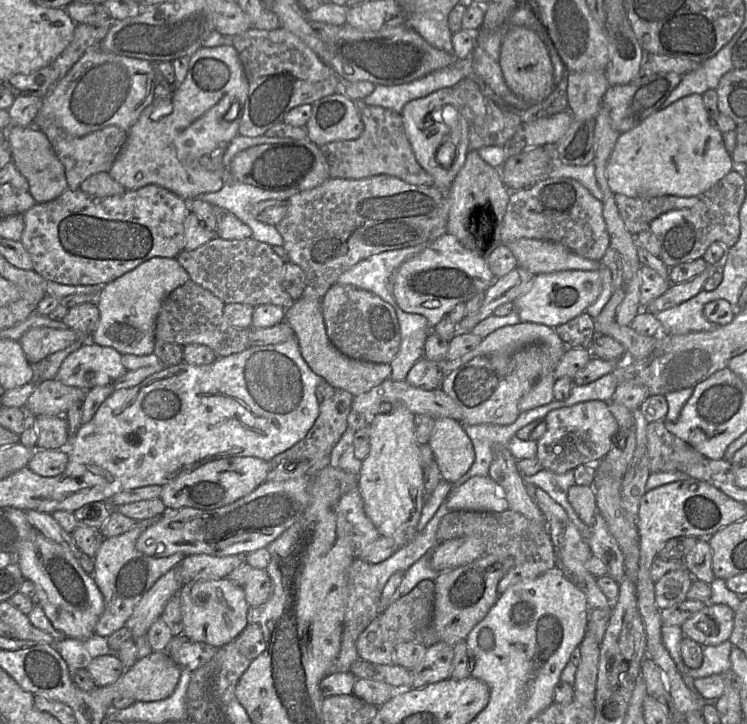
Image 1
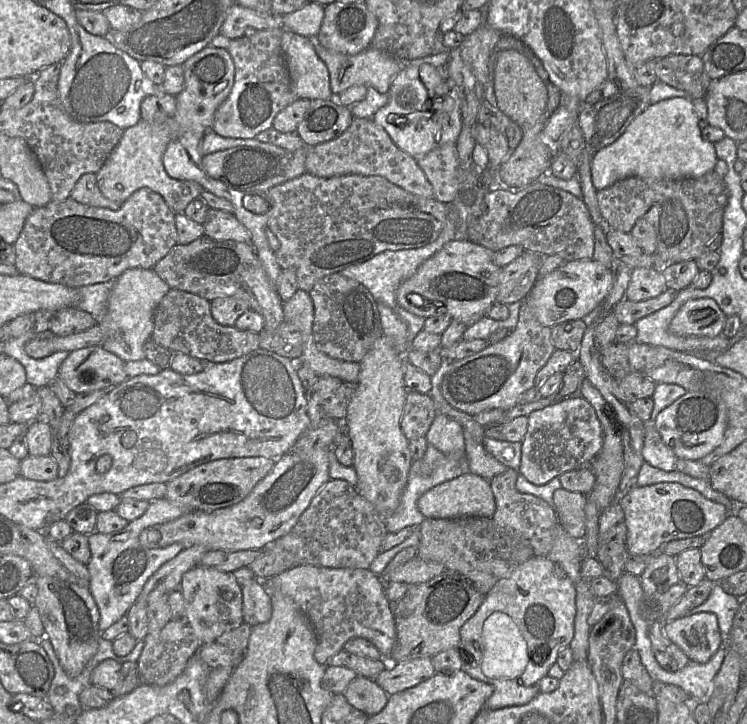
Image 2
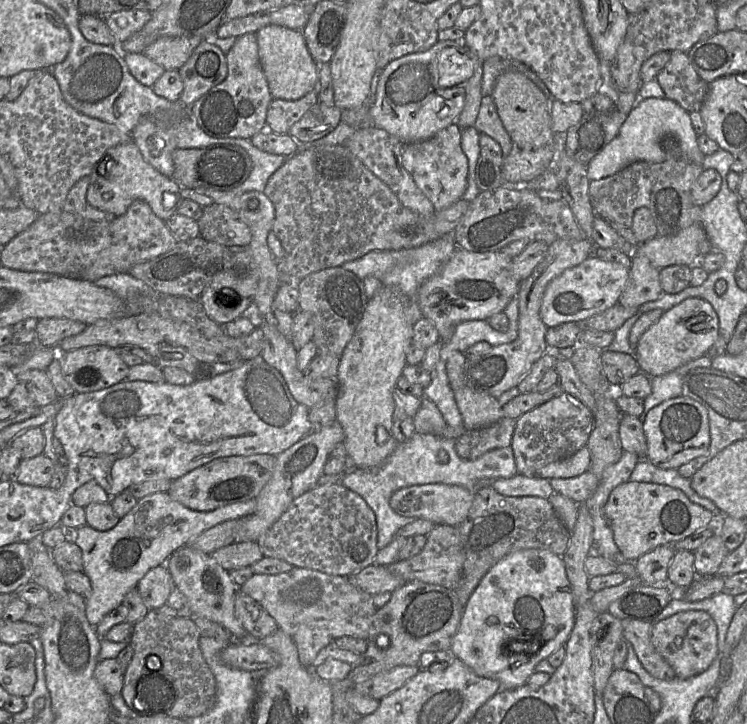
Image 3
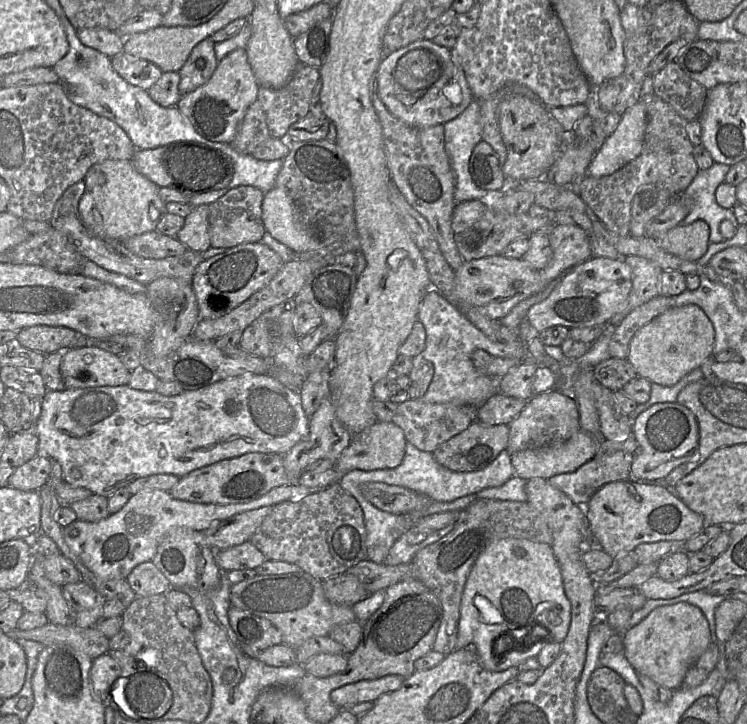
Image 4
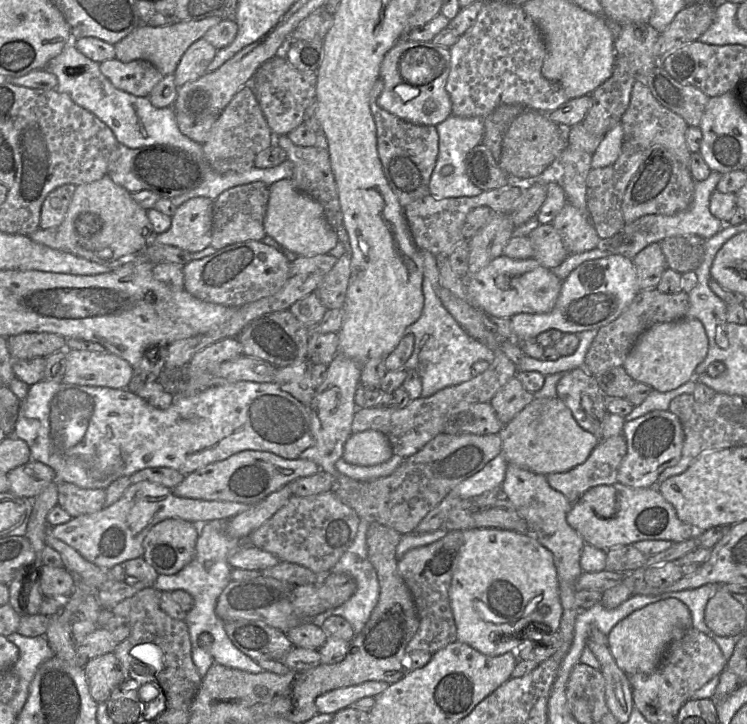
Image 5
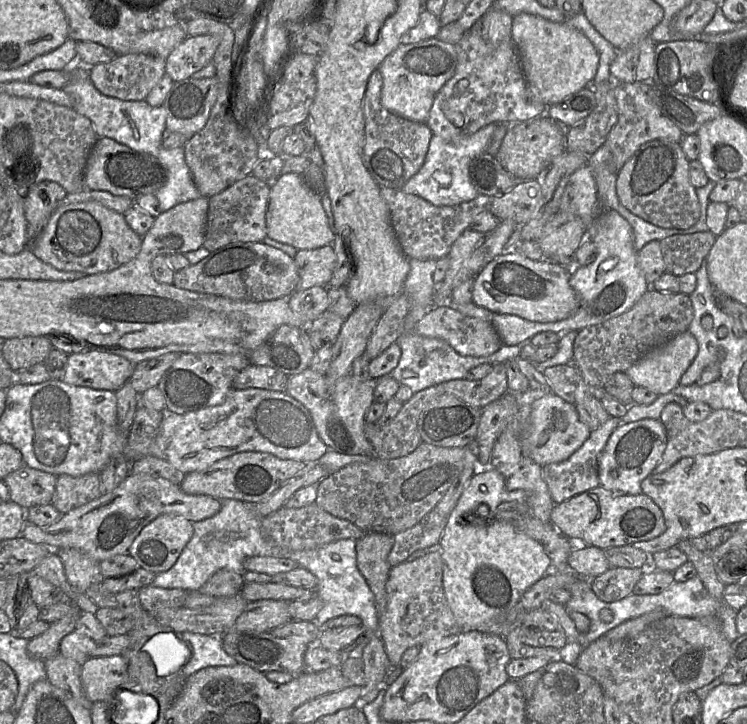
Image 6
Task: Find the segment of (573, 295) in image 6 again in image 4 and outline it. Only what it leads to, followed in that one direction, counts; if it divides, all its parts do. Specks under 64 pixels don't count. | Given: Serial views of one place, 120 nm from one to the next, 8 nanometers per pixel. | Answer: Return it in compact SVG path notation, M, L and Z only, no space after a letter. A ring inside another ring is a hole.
M504 255L463 261L454 273L459 298L492 319L501 320L518 303L542 290L541 274L538 270L522 259L508 258Z

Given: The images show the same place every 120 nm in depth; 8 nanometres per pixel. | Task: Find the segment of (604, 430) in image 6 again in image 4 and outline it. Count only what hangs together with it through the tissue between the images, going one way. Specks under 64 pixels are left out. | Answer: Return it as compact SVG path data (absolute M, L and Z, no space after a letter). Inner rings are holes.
M621 451L595 455L576 471L552 476L548 483L563 492L575 505L584 507L603 485L628 480L633 455Z

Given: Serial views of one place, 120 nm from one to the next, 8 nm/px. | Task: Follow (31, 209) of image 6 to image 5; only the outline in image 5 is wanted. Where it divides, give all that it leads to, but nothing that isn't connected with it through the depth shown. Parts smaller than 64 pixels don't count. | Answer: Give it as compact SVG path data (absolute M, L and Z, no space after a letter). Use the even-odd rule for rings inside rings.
M65 184L47 195L41 207L39 228L56 228L63 222L75 189L73 184Z

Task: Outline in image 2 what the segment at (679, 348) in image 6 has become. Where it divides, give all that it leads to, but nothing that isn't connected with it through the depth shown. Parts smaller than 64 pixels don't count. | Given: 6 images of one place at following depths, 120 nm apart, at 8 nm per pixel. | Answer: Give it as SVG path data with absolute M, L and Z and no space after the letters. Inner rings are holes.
M712 298L688 300L669 324L669 330L680 336L716 337L726 323L727 316Z

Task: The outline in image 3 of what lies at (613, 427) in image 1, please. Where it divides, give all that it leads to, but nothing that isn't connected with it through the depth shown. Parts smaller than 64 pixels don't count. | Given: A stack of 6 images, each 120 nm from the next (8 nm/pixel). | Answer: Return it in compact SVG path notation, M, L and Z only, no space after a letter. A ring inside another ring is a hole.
M562 393L516 420L511 447L518 473L535 477L544 466L571 456L587 445L594 426L591 410L577 398Z

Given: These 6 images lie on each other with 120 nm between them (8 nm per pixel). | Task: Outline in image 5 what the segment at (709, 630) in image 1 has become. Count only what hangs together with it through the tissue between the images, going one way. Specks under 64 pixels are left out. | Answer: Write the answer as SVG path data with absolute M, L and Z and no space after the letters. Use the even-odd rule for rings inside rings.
M666 599L633 612L618 622L607 635L607 647L616 665L625 674L650 674L658 667L666 647L691 627L688 607L678 599Z

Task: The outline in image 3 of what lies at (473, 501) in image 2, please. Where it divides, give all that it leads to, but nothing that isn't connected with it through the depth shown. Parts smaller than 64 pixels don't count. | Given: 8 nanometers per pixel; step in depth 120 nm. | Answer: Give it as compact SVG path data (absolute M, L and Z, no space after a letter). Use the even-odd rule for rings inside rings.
M433 483L414 485L395 491L390 498L391 508L402 516L425 519L436 524L459 525L468 516L475 492L458 485Z

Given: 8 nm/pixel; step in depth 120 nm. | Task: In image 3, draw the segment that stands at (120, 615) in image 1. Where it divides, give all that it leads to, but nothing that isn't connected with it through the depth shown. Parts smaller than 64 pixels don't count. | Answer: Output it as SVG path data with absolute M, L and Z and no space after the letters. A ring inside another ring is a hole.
M167 492L145 496L112 529L98 531L84 525L73 531L71 538L81 549L83 572L91 582L91 596L85 604L85 615L96 627L106 614L120 606L125 595L137 589L138 582L152 568L165 565L170 555L203 532L228 520L251 515L256 499L234 503L211 511L195 511L173 500Z

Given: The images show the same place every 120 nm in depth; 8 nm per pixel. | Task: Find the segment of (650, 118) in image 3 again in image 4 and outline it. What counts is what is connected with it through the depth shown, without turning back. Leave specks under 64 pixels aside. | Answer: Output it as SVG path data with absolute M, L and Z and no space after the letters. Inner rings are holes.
M639 100L622 114L618 127L606 138L591 161L587 175L611 175L638 157L642 151L647 122L646 106Z

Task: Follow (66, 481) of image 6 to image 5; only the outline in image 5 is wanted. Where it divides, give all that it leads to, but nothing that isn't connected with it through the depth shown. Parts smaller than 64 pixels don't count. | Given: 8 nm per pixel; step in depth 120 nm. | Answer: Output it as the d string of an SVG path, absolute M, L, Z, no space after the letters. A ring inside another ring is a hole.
M58 482L58 506L72 518L92 514L105 507L106 490L85 489L72 483Z

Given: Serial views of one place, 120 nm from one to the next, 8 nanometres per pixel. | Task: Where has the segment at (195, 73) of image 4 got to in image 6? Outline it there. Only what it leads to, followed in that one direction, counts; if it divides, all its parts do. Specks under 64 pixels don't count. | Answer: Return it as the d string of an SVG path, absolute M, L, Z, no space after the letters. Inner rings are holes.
M218 36L186 37L165 59L165 74L174 82L190 78L211 63L219 44Z

